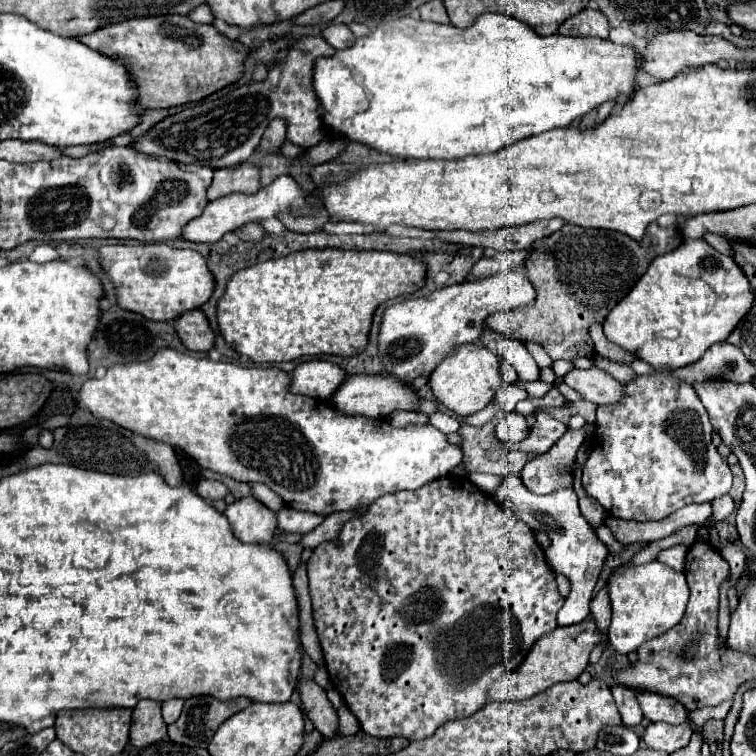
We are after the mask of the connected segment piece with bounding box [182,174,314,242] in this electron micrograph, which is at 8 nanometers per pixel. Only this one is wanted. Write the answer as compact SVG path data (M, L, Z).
M282 174L274 180L274 184L270 184L268 188L256 192L256 194L230 194L230 196L224 196L224 198L218 198L216 202L210 202L204 212L200 214L200 218L194 218L192 222L188 222L188 226L184 226L182 230L182 238L188 240L188 242L218 242L226 232L232 232L240 226L244 226L246 222L262 222L262 220L268 220L268 218L274 218L276 212L284 206L296 206L300 208L304 214L306 212L314 212L306 206L306 200L308 196L300 190L298 182L288 176L288 174Z

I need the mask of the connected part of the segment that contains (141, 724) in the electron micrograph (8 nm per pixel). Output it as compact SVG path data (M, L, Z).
M140 700L132 710L130 744L134 748L152 746L166 738L166 722L160 714L160 704L154 700Z

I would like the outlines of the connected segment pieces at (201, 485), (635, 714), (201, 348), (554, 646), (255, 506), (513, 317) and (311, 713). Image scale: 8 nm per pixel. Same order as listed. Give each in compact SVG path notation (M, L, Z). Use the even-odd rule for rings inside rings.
M200 480L200 482L196 484L196 492L198 492L204 500L212 502L212 500L222 500L222 498L228 494L228 488L226 488L222 482L218 482L218 480Z
M612 686L612 694L614 694L614 700L616 700L616 706L620 710L620 716L622 716L622 724L632 728L632 726L638 726L640 720L642 720L642 710L640 710L640 704L636 700L636 692L628 686Z
M192 310L176 320L176 332L186 348L194 352L208 352L214 348L214 332L202 314L202 310Z
M584 622L572 624L572 626L558 626L556 630L544 634L544 638L540 638L532 646L528 658L522 662L522 666L518 670L506 674L500 682L494 684L494 688L490 690L488 702L492 702L492 700L526 700L526 698L532 698L534 694L550 688L552 684L576 680L588 666L588 656L590 656L592 648L596 648L598 644L606 646L608 636L604 632L600 632L596 624L590 624L588 628L584 628Z
M254 496L240 498L228 504L226 516L236 538L250 544L268 544L278 526L276 514Z
M566 224L556 234L542 238L526 260L528 278L536 288L536 302L514 312L492 314L486 326L520 342L540 344L552 360L572 362L578 356L592 358L594 346L588 332L592 322L604 322L610 310L632 290L648 270L652 256L672 252L682 244L678 226L648 226L642 242L612 230L584 230Z
M304 682L300 686L300 698L302 698L302 706L308 718L312 720L314 728L324 738L336 736L338 734L338 714L334 706L330 704L330 700L326 698L326 692L314 682Z

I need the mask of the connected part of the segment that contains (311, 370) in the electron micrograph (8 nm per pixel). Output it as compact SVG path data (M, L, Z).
M310 360L294 370L290 390L316 400L330 400L344 378L346 372L340 366L326 360Z

